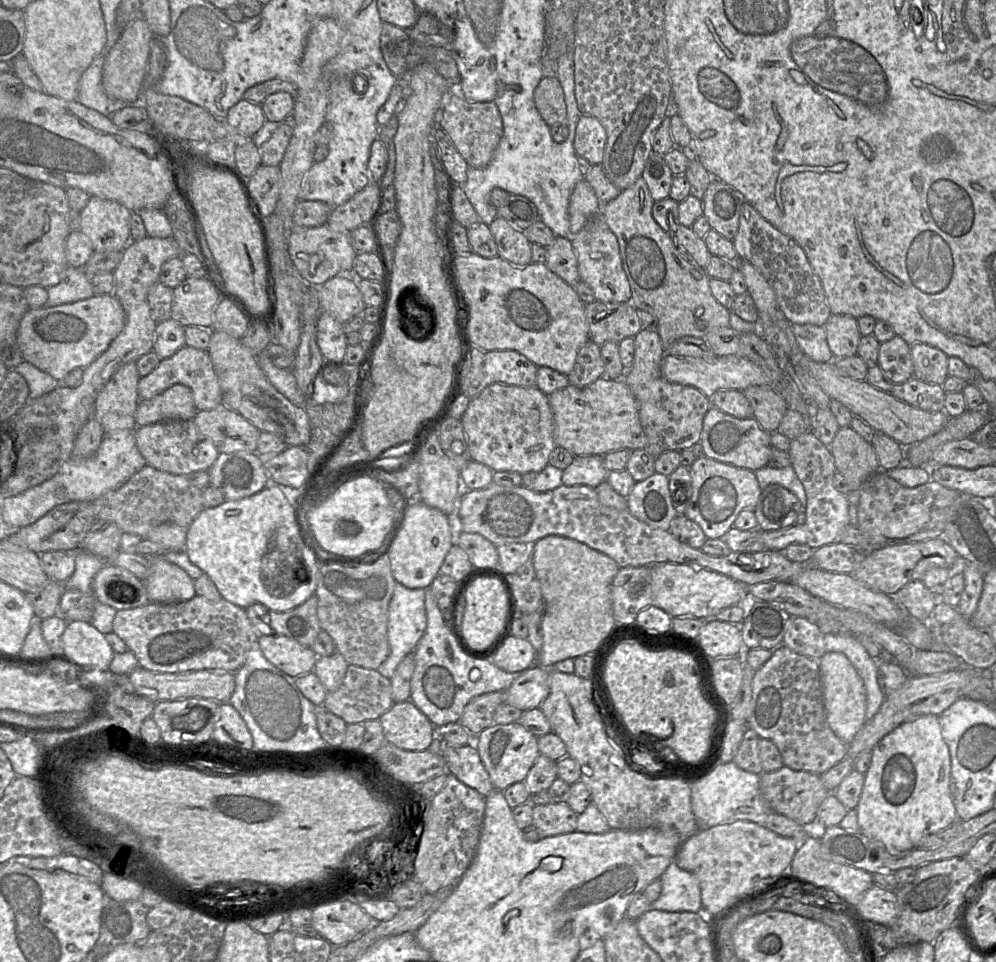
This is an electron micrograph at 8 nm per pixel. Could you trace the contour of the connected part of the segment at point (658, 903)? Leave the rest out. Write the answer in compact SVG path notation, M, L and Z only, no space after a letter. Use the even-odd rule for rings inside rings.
M673 860L659 878L662 890L659 898L650 905L651 909L667 912L703 913L698 879L681 869Z

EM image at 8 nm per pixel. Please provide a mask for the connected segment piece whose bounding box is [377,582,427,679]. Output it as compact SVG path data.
M396 582L388 607L387 634L390 652L387 659L377 668L382 676L388 679L393 676L401 660L416 647L425 632L426 625L425 589L408 589Z

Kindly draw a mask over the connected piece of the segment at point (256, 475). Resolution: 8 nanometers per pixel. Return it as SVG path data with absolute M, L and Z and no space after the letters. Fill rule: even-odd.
M220 453L208 471L209 486L220 490L226 500L249 497L270 484L269 475L257 453Z

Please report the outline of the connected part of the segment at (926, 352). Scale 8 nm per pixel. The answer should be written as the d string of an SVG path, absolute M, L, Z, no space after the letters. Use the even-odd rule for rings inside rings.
M924 343L911 346L913 376L930 384L942 385L948 377L948 356L940 349Z

